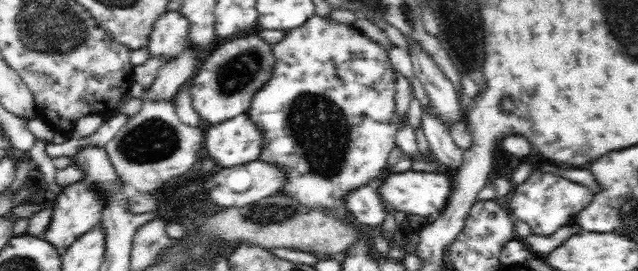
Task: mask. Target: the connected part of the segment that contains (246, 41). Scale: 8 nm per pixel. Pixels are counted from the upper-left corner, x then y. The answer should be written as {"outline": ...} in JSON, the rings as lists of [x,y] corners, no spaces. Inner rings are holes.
{"outline":[[[259,32],[219,44],[201,63],[187,86],[194,110],[207,126],[223,123],[236,115],[247,113],[254,95],[269,85],[274,69],[276,69],[276,57],[273,44],[262,39]]]}

